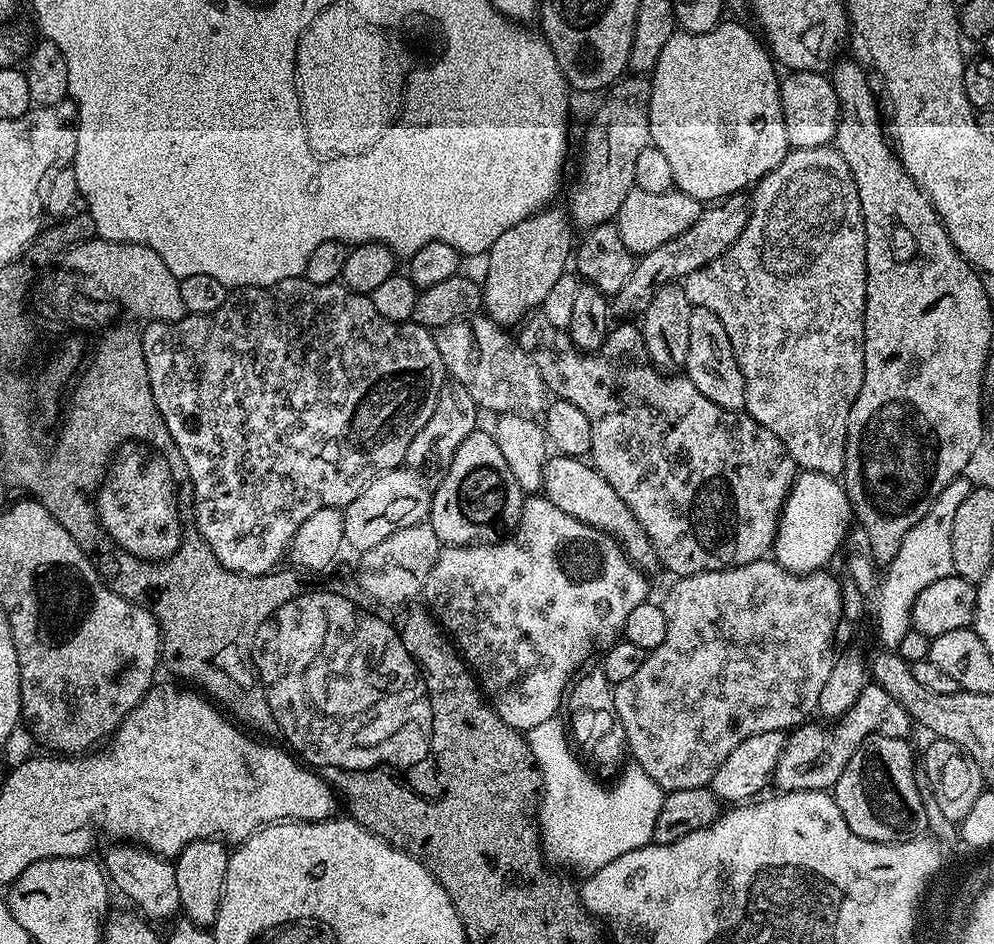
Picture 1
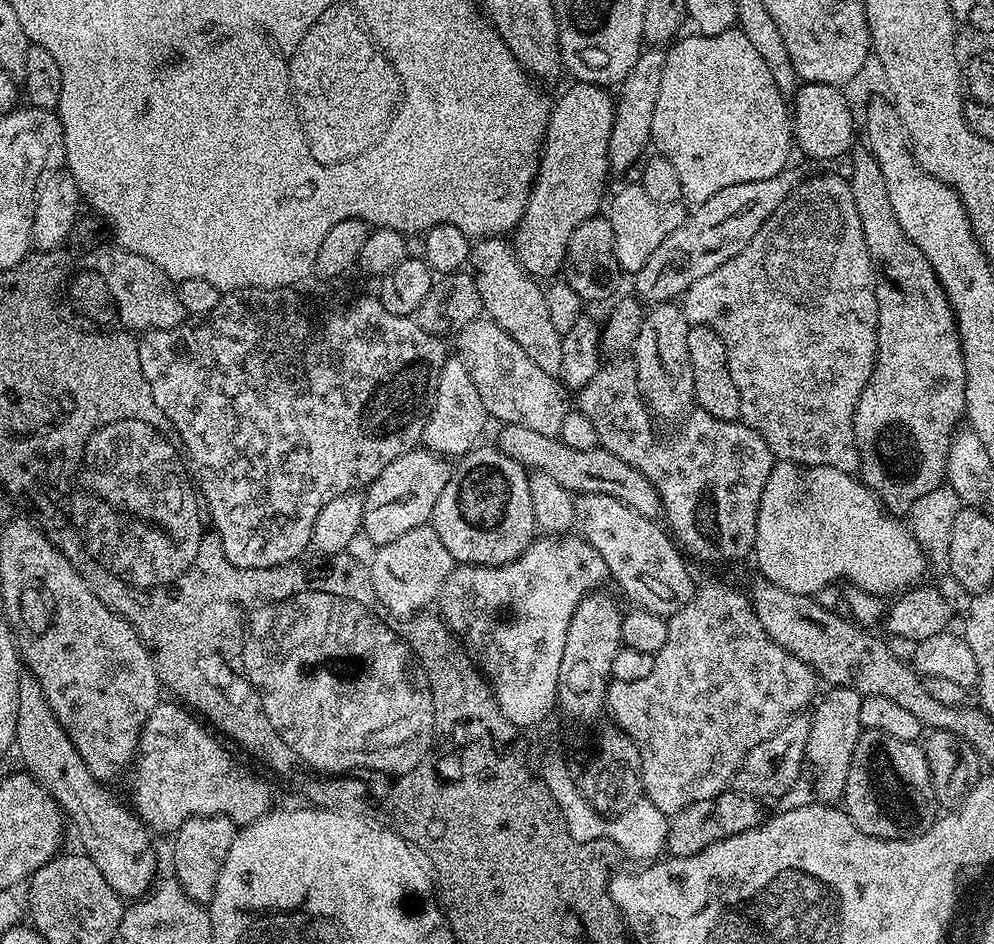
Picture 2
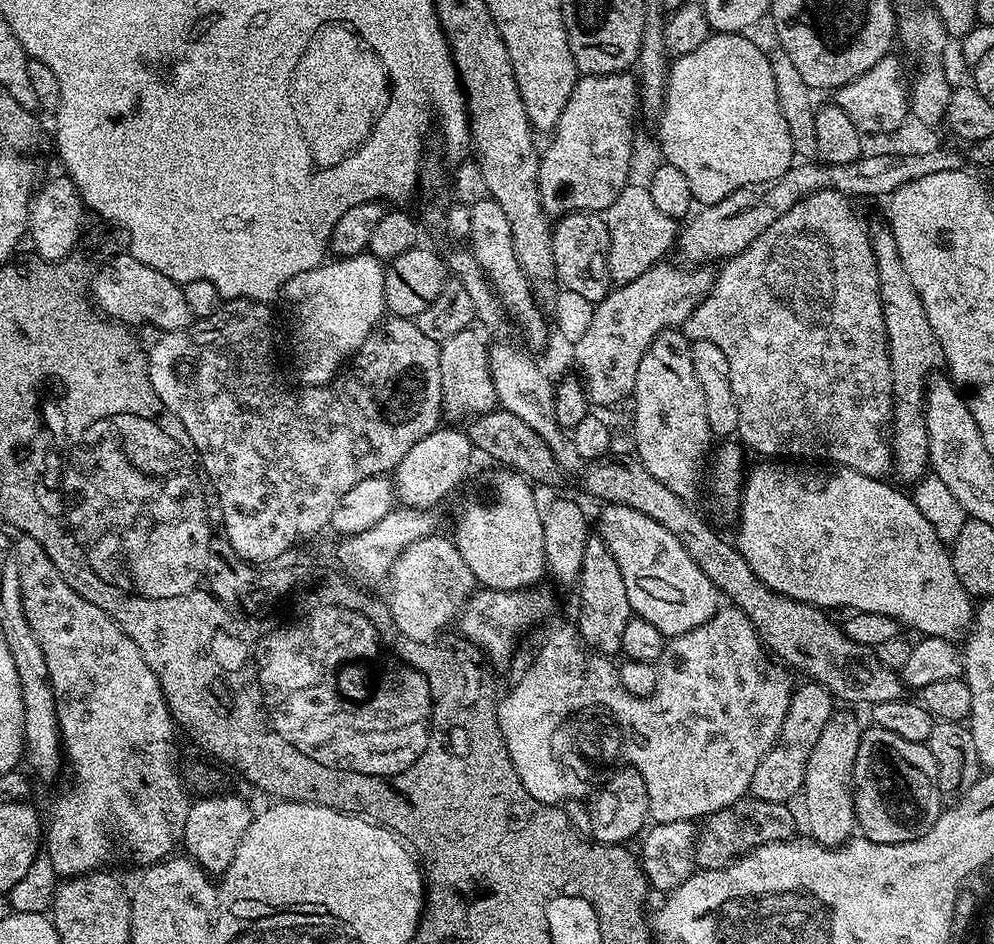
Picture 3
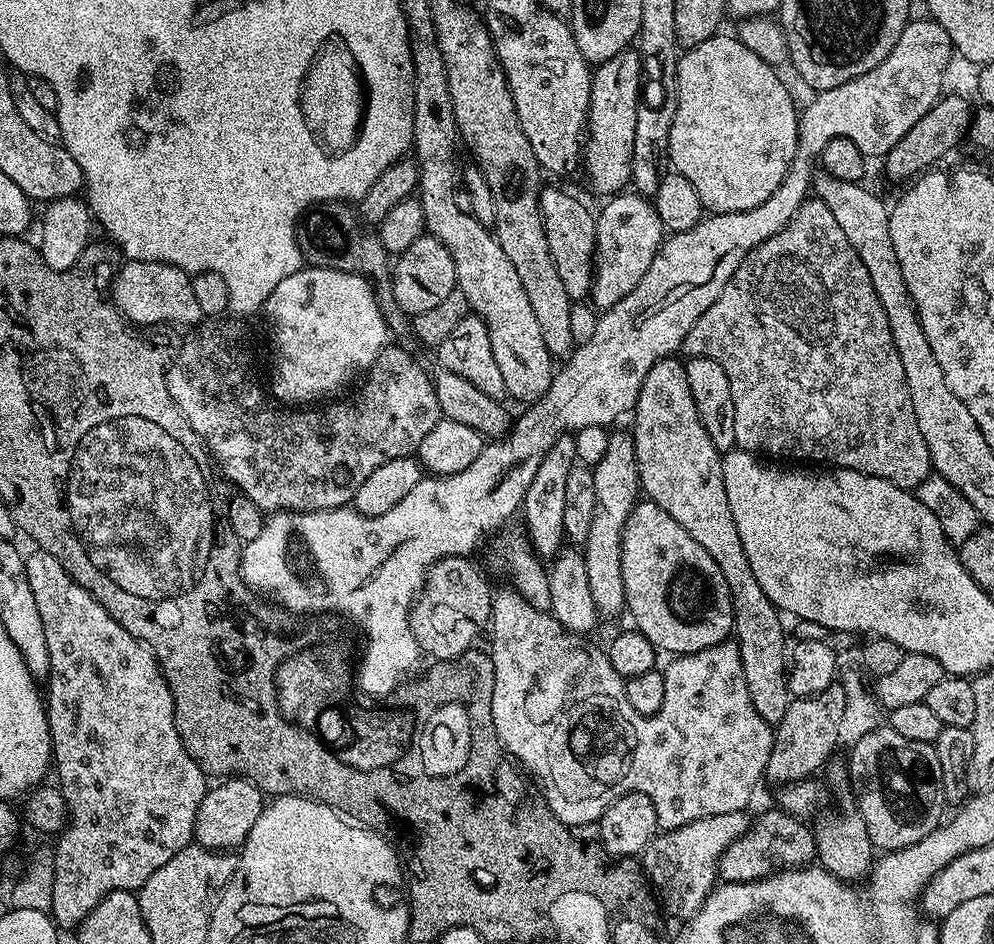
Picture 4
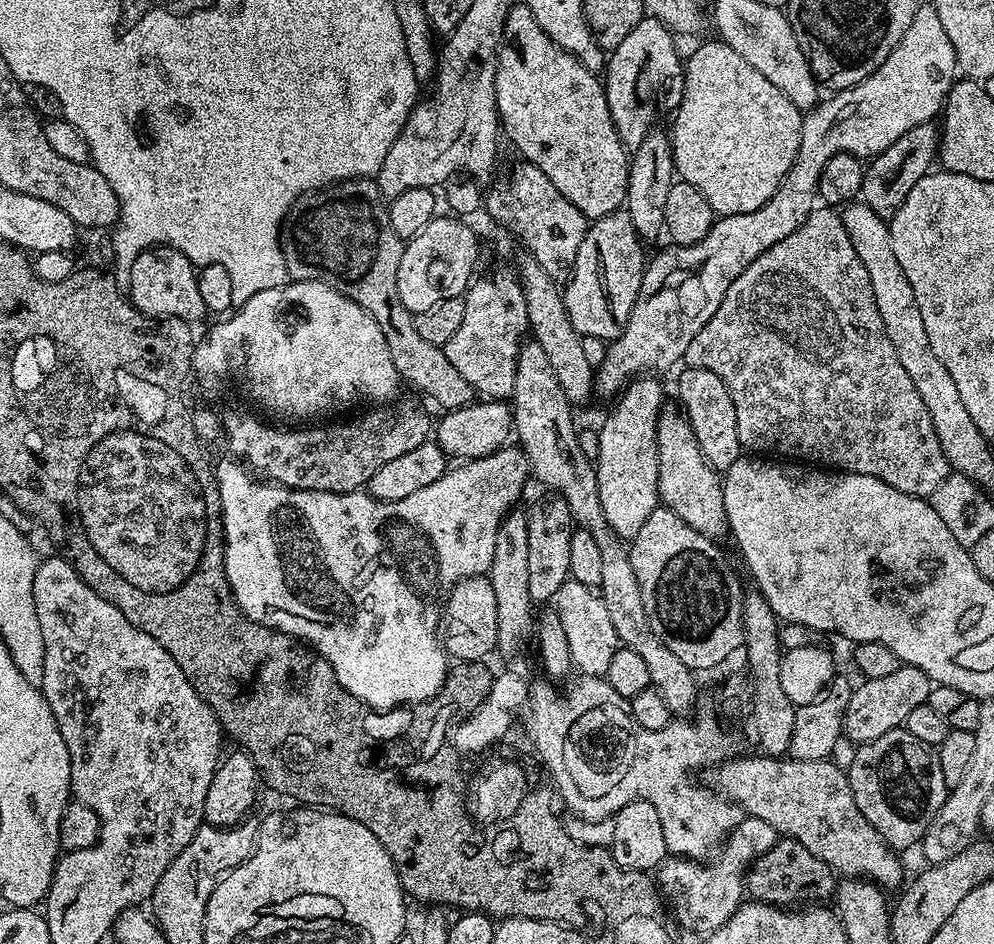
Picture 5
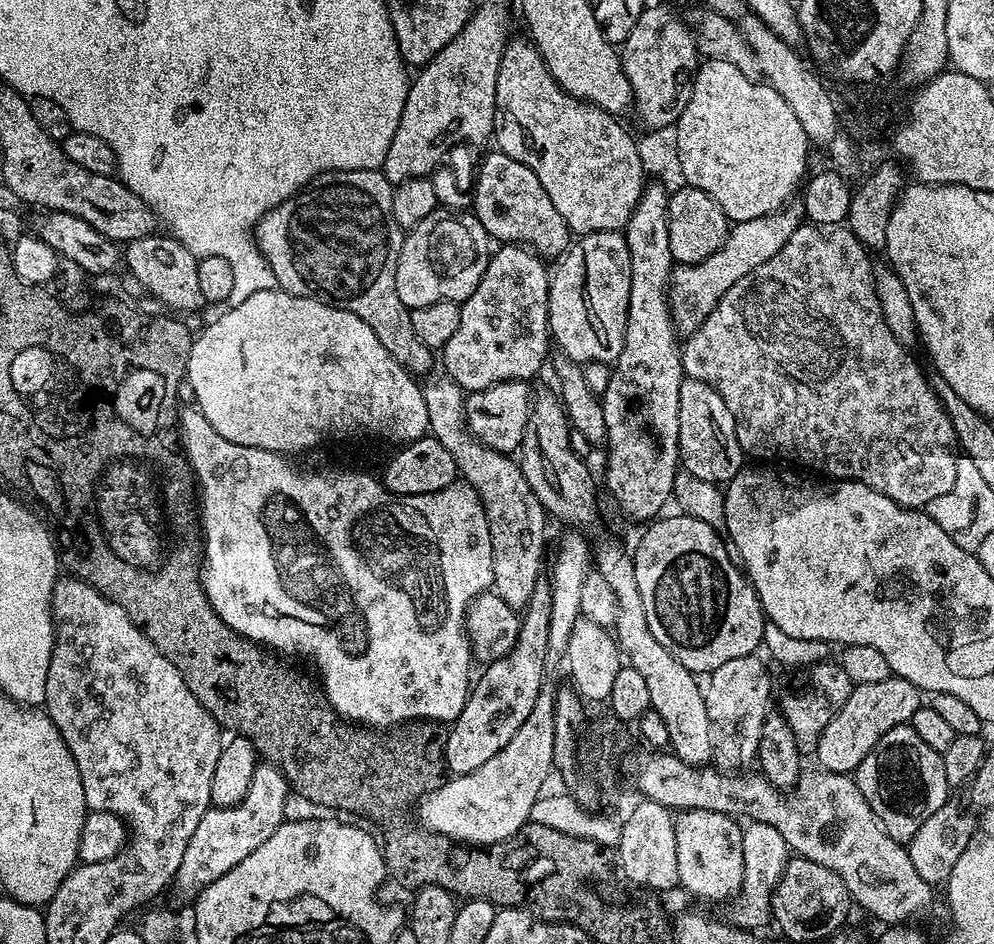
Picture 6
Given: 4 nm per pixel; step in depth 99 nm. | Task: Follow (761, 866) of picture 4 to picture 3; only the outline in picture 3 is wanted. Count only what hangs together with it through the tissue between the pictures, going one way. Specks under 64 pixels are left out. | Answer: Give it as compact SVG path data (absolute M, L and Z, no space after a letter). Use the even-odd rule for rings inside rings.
M745 798L703 817L695 833L695 863L701 869L724 868L737 856L744 856L763 844L793 839L796 820L791 807L778 802Z

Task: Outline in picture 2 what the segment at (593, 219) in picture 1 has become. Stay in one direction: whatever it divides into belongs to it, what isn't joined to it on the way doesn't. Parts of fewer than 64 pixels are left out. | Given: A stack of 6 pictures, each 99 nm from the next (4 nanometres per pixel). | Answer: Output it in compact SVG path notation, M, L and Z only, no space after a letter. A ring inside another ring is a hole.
M645 47L638 62L634 62L630 74L626 74L624 81L615 89L616 109L608 151L608 166L613 173L626 171L636 159L639 161L645 155L644 147L649 147L654 122L654 105L658 103L658 90L662 86L662 70L665 66L666 51L663 47Z

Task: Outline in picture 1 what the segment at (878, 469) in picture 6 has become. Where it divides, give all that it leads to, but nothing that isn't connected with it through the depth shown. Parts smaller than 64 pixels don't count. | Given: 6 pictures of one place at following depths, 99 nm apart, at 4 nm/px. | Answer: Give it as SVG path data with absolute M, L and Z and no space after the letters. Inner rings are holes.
M834 146L826 148L793 148L786 158L770 174L766 174L751 189L748 221L742 234L721 256L714 258L704 268L694 270L694 274L684 277L682 287L686 298L693 308L705 308L710 314L718 314L718 322L730 337L730 346L734 346L734 358L742 370L746 382L746 402L743 411L754 418L770 434L774 434L794 458L794 462L803 471L817 472L827 476L839 477L844 470L846 458L846 434L850 410L862 390L864 377L864 311L866 310L866 230L862 222L862 206L858 202L858 186L846 166L846 158Z

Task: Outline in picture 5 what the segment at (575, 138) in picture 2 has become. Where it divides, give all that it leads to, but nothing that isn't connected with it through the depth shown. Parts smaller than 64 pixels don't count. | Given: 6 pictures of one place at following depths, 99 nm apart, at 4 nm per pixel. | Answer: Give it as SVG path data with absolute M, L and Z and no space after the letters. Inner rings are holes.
M645 15L638 22L638 26L634 26L634 30L630 30L630 34L626 34L626 38L618 42L616 48L611 49L607 57L606 71L602 76L606 102L610 106L610 114L618 130L618 138L629 150L642 146L642 138L646 138L646 134L653 131L655 124L652 123L656 120L656 103L660 100L660 91L667 84L676 89L681 87L684 64L682 56L680 60L680 52L676 49L676 43L678 43L677 37L669 32L665 24L658 22L653 16Z

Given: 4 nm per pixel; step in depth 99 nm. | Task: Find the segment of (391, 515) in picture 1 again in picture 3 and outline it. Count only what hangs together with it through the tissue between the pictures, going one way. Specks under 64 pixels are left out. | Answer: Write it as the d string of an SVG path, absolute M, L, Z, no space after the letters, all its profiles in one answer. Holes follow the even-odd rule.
M441 426L435 432L426 434L422 442L414 442L406 458L394 470L396 500L405 508L430 510L439 500L444 500L464 480L472 464L474 449L467 431L460 432L456 426Z

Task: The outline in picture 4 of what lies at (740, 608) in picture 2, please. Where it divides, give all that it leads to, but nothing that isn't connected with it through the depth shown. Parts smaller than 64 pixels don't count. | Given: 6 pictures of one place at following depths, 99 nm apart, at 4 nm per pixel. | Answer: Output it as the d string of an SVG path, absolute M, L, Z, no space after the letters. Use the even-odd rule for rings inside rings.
M511 586L497 587L492 593L492 619L490 621L490 646L488 653L491 662L494 663L494 693L491 699L491 717L494 719L495 732L499 736L505 751L526 770L527 768L540 780L544 788L547 809L554 813L559 821L571 828L579 828L584 824L592 825L599 821L605 810L628 792L641 792L654 802L654 810L658 814L658 825L661 829L674 829L686 826L696 819L706 818L708 815L730 814L731 811L742 811L749 807L752 800L752 791L756 783L762 780L764 771L770 758L772 749L773 725L768 724L754 710L754 702L750 702L750 694L746 690L746 678L742 670L742 658L740 649L735 643L725 642L718 646L710 646L706 650L698 650L690 656L676 656L663 669L664 681L666 682L666 698L662 706L652 716L638 714L634 706L627 701L624 677L619 676L610 666L607 651L603 647L588 648L580 644L579 635L567 632L552 615L551 611L543 612L534 610L522 598L522 594Z

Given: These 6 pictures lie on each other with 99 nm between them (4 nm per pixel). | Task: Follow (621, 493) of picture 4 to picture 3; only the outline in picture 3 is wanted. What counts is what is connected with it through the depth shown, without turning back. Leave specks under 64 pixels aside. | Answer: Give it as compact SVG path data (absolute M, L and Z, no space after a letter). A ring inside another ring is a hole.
M599 534L589 535L586 542L586 550L582 554L579 588L580 617L574 620L574 624L581 641L596 654L619 653L622 630L626 630L626 622L632 619L634 613L626 598L626 586L622 583L618 562L614 562L614 554L610 554L606 542Z

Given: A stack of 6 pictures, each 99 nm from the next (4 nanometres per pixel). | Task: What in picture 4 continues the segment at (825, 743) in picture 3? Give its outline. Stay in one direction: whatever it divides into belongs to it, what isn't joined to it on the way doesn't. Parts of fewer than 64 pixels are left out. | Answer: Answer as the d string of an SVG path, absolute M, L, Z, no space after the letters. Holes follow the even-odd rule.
M843 767L831 768L827 769L827 772L829 771L827 783L834 793L834 800L840 803L840 816L828 816L820 825L815 825L816 860L819 867L825 868L839 880L863 881L874 863L874 849L870 842L870 834L866 834L866 822L862 822L862 814L856 809L856 798L852 795L847 771Z

